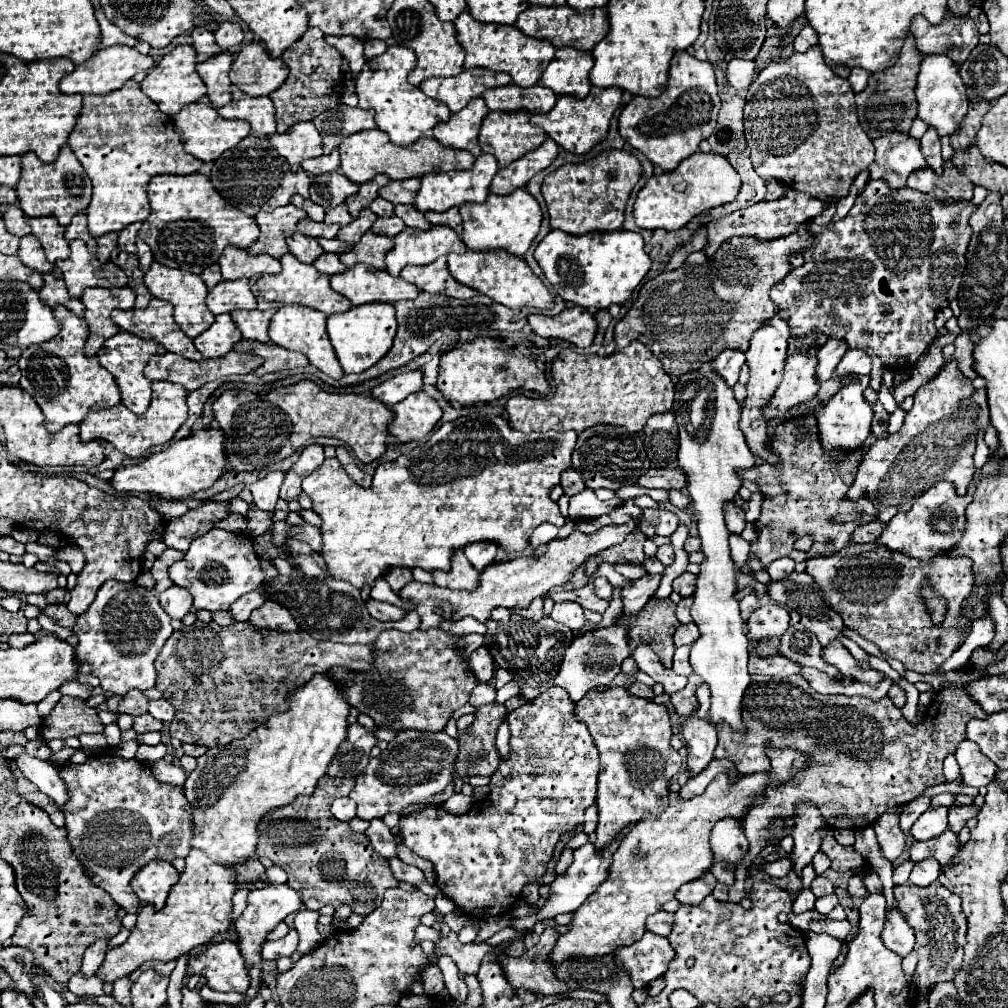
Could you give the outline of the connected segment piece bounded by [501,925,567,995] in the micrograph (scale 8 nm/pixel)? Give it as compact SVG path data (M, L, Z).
M547 925L545 933L541 935L539 945L529 949L523 957L501 957L501 965L505 969L505 975L509 983L515 989L531 989L533 993L543 995L557 995L565 993L567 985L559 979L555 979L553 971L547 967L547 953L553 949L553 943L557 941L557 927Z

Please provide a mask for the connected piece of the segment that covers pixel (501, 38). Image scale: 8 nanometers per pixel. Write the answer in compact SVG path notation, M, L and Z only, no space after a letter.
M463 11L455 19L455 29L457 29L457 41L465 51L465 69L473 67L483 67L491 71L505 71L511 75L513 83L519 87L533 87L539 83L545 67L551 63L555 55L555 47L541 41L541 39L531 39L523 35L517 27L505 27L505 25L485 25L473 21L469 11Z

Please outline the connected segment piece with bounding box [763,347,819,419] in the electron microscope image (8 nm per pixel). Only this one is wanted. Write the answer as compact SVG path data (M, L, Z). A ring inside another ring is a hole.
M815 347L809 353L787 355L783 381L763 411L765 415L769 415L769 419L773 417L773 413L785 415L787 409L809 401L817 393L819 381L815 379L815 365L817 365L815 355L817 355Z

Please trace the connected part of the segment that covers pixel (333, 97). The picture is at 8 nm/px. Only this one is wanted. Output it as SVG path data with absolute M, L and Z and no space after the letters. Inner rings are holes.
M309 27L305 35L295 41L281 59L291 69L289 79L277 91L273 91L271 101L277 109L277 133L285 133L291 125L299 121L311 121L327 109L333 109L341 101L341 53L325 43L323 33L317 27Z

